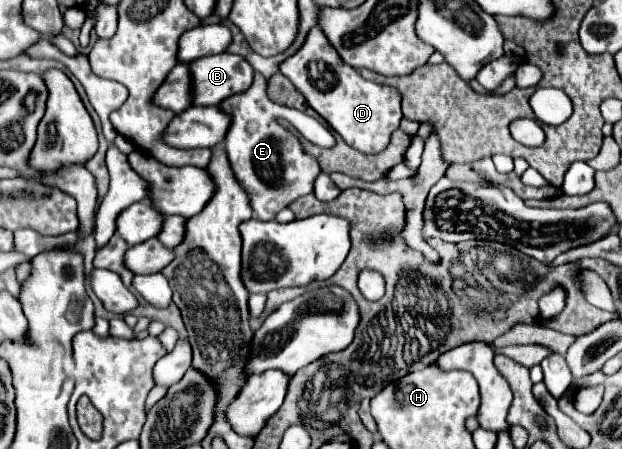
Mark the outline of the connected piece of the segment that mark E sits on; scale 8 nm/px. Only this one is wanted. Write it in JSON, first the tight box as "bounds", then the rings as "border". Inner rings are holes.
{"bounds":[221,72,321,220],"border":[[[255,72],[255,80],[249,90],[227,98],[221,108],[233,118],[225,138],[225,152],[237,182],[249,194],[249,204],[257,220],[275,220],[277,212],[297,198],[313,192],[313,182],[321,174],[321,166],[315,156],[303,150],[293,132],[281,124],[271,124],[269,118],[265,118],[265,78],[259,72]]]}

